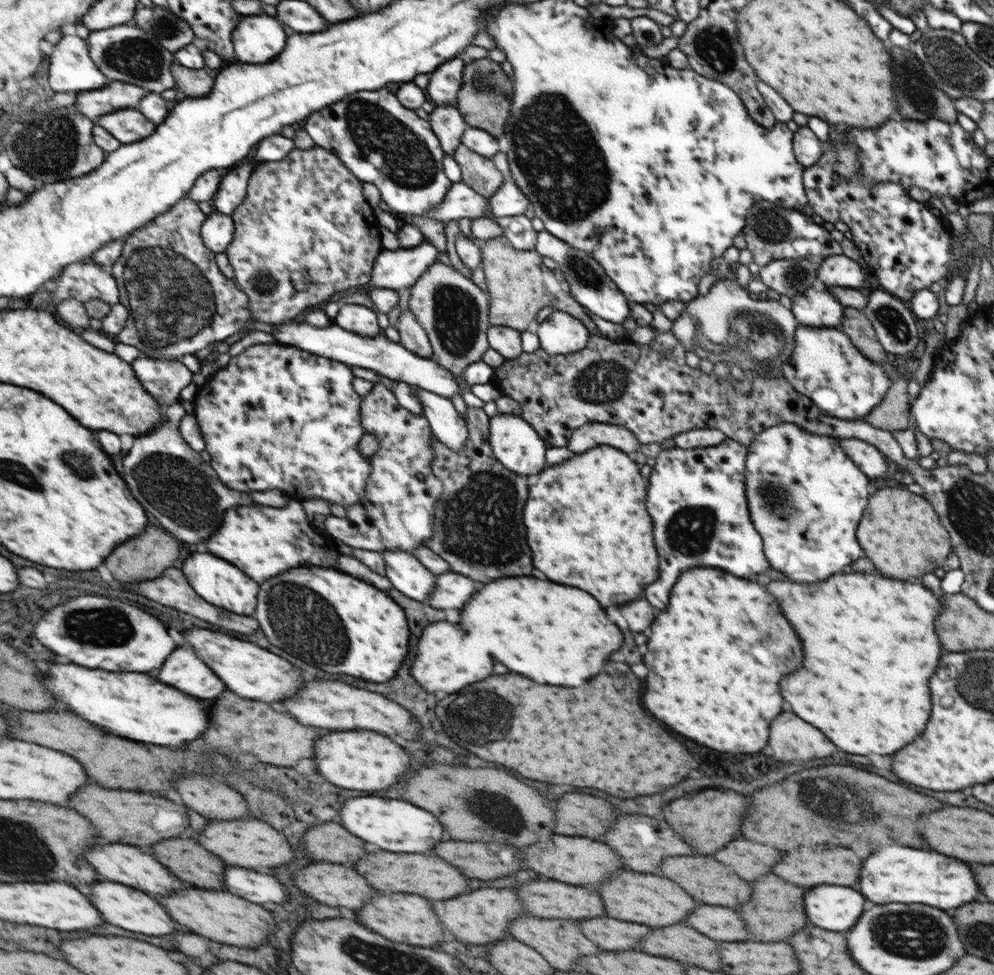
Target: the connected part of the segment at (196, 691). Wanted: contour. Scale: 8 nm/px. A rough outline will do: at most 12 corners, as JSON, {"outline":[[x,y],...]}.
{"outline":[[191,648],[169,656],[155,678],[189,696],[227,690]]}

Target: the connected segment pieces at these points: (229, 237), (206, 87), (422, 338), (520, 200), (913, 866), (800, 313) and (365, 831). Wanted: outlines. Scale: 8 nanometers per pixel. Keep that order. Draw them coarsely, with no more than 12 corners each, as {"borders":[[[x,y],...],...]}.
{"borders":[[[211,212],[201,228],[205,245],[227,252],[235,235],[232,215]],[[176,62],[171,72],[188,97],[206,97],[216,76]],[[407,309],[397,316],[399,344],[431,358],[428,335]],[[510,177],[488,198],[494,218],[522,215],[528,204]],[[885,846],[861,864],[875,904],[946,912],[977,898],[963,862]],[[818,286],[794,294],[799,325],[838,328],[844,306]],[[349,798],[336,819],[383,851],[427,852],[429,812],[401,800]]]}

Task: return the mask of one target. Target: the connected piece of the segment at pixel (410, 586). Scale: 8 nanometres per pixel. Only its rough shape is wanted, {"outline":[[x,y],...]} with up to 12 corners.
{"outline":[[380,552],[391,587],[425,602],[435,575],[411,553]]}

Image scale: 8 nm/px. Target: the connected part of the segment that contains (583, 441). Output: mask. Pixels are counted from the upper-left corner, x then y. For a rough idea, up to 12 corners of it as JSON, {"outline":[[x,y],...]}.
{"outline":[[611,423],[573,429],[567,450],[581,454],[607,445],[633,454],[639,441]]}

